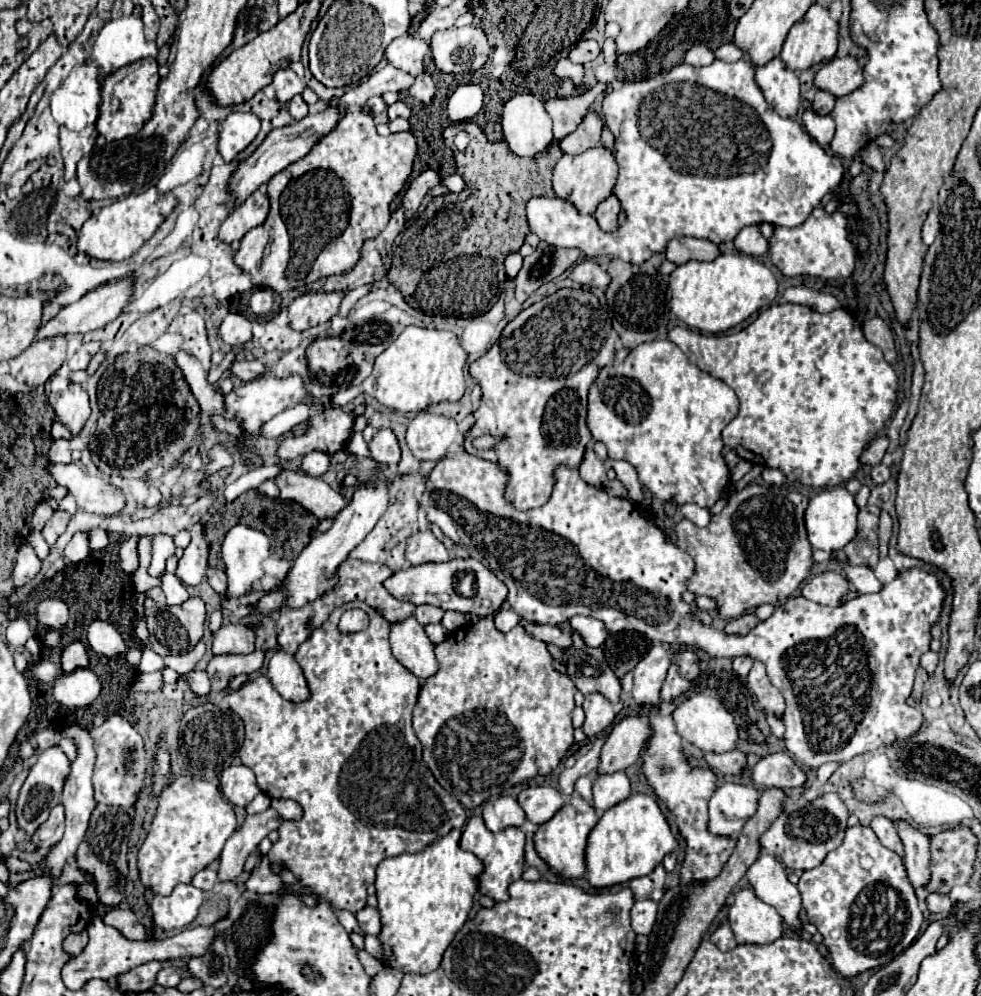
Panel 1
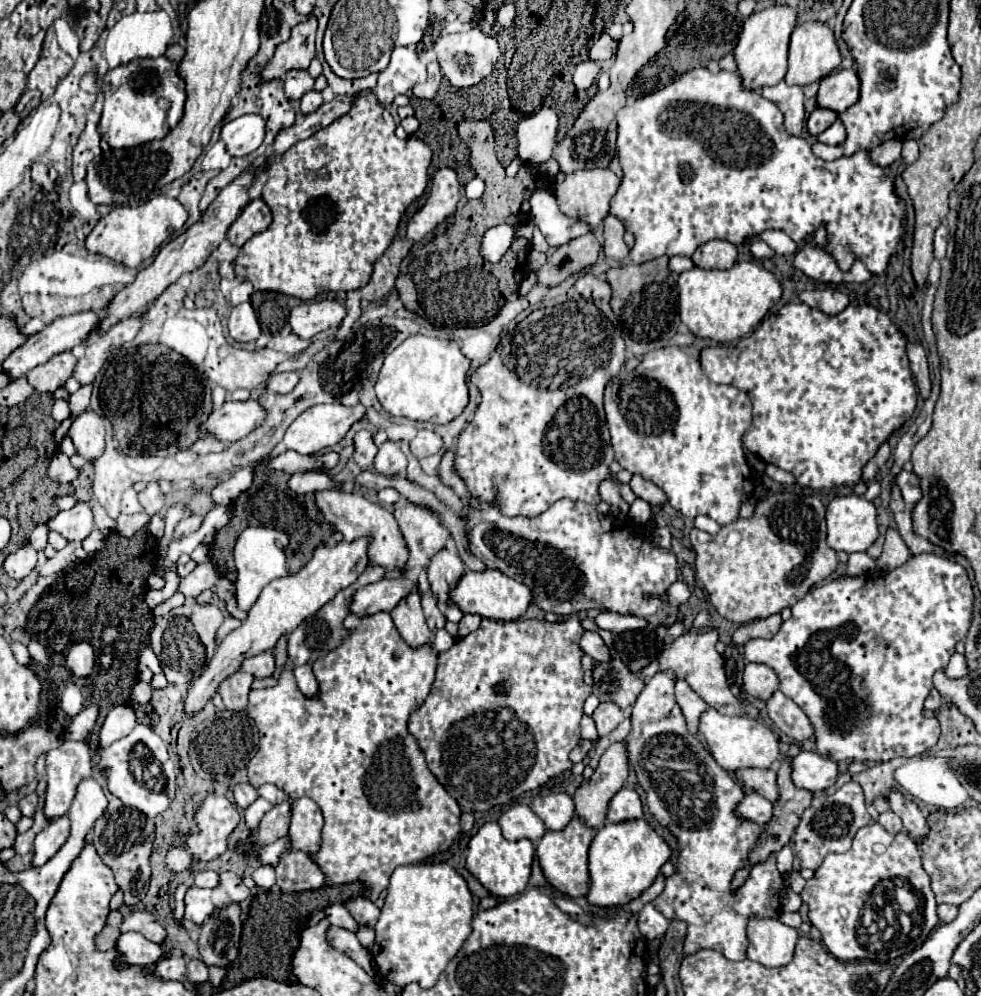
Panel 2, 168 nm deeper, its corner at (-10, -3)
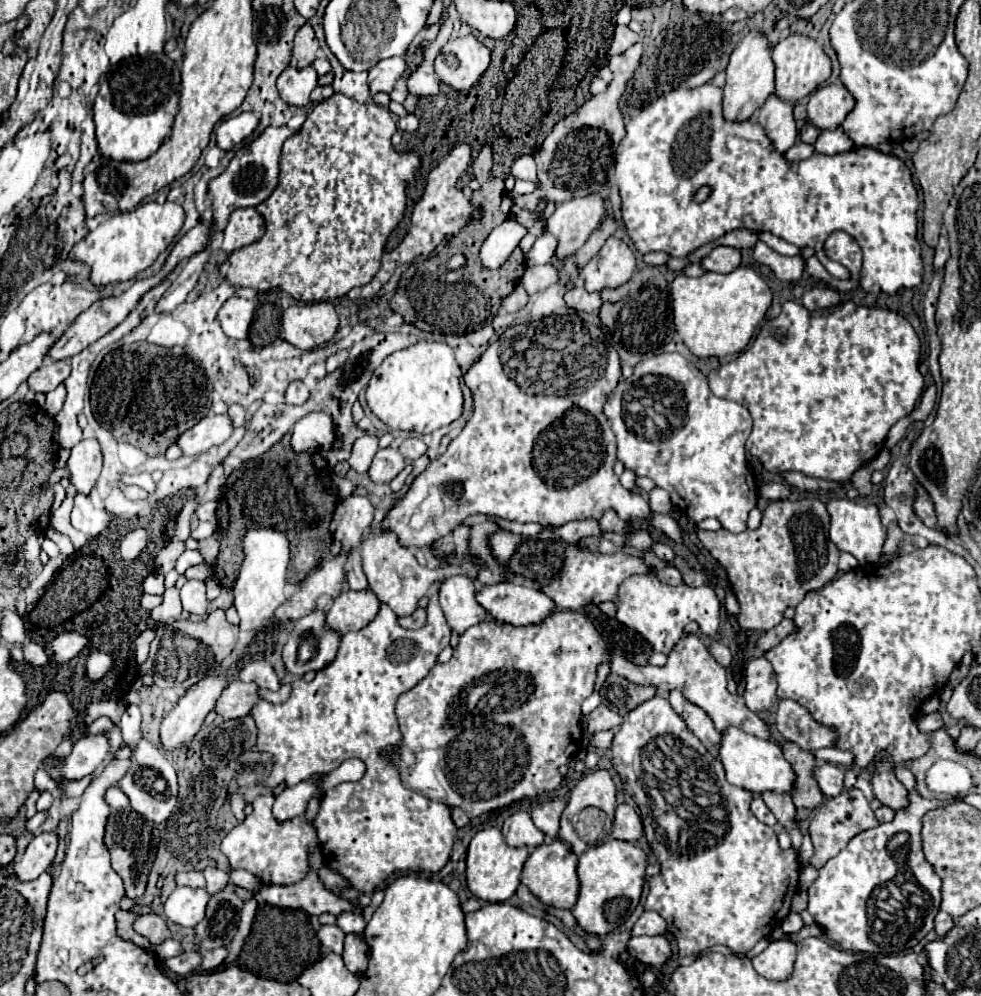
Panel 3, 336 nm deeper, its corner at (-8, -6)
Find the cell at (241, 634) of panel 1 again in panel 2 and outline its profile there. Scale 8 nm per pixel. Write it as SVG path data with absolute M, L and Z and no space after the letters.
M265 651L261 655L255 655L255 657L249 657L243 661L241 669L245 673L251 673L255 679L265 679L265 677L271 677L275 673L275 661L273 661L273 655L271 651Z

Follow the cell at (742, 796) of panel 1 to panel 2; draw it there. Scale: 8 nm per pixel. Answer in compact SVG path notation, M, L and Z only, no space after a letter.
M749 793L745 795L745 799L739 803L739 815L745 817L745 819L751 819L751 821L757 821L761 825L765 825L771 817L773 817L773 805L761 797L759 793Z

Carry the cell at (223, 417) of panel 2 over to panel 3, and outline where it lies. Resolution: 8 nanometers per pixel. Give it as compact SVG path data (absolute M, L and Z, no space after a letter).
M209 414L193 428L189 428L177 444L181 446L185 456L203 454L213 446L221 446L233 434L233 422L229 414Z

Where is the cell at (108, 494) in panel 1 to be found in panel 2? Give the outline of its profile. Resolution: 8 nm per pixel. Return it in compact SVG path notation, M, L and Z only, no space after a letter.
M57 453L49 465L49 477L57 483L71 483L77 477L77 469L71 467L67 455Z

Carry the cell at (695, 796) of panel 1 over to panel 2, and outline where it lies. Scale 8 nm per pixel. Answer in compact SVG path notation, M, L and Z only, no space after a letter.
M659 671L647 681L633 705L631 733L625 739L627 759L639 785L647 793L649 813L679 845L677 869L665 879L663 893L651 903L667 919L687 923L685 955L715 949L731 961L741 961L747 957L747 923L751 915L763 919L779 917L783 877L779 875L775 855L769 855L767 861L755 863L749 869L747 881L737 891L731 889L733 875L749 859L763 829L759 823L735 815L735 807L745 793L741 785L731 779L731 773L715 763L703 743L687 731L683 713L673 695L673 685L673 671Z

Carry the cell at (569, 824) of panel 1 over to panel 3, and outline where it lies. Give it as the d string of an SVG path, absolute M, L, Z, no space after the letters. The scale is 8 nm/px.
M559 838L551 844L539 844L527 858L521 882L547 906L555 908L573 908L579 896L579 876L577 876L577 854L571 846Z

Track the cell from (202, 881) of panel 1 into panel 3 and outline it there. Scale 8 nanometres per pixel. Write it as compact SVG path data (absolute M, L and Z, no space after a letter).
M185 872L177 874L177 886L191 886L191 888L205 888L205 876L203 872Z

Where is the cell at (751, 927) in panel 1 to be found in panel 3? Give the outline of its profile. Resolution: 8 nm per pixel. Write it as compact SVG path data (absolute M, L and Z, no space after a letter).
M781 938L769 942L769 946L753 956L753 968L767 980L785 980L793 972L795 964L795 942Z

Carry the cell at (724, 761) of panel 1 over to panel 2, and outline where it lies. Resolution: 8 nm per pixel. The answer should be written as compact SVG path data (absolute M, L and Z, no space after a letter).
M739 769L735 775L741 781L741 785L745 785L747 789L755 789L773 805L779 801L779 789L773 769Z

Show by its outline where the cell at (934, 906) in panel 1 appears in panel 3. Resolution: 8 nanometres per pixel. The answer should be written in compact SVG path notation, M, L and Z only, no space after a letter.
M937 912L937 916L935 916L935 932L939 934L939 938L943 938L951 928L955 926L955 922L953 922L953 918L949 916L949 914L945 914L945 912Z

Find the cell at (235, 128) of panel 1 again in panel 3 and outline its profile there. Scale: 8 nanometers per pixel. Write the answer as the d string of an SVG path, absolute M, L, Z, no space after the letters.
M243 112L239 116L231 116L225 118L219 128L217 128L217 146L221 150L233 150L235 146L243 144L245 140L249 140L255 132L255 128L259 126L259 120L251 114L251 112Z

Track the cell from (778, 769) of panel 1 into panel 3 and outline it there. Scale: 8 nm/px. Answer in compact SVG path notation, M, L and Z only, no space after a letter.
M821 764L821 766L815 766L815 772L813 772L821 792L831 798L831 796L837 796L841 794L843 790L843 770L839 770L835 764Z

